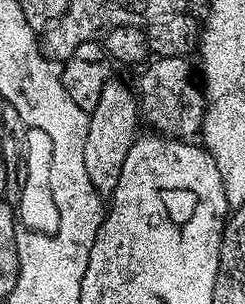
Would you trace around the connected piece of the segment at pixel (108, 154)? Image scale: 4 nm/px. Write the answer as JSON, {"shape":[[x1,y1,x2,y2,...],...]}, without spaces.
{"shape":[[111,77,107,81,107,85,103,85,103,94,99,96,99,105,95,105,95,109,89,115,89,124,87,125,87,141,83,145,83,163,85,172,89,178,90,188,94,192,97,191,104,197,112,196,115,185,119,181,119,173,123,169,123,161,127,161,127,153,131,149,134,139,139,134,137,128,137,119,139,123,139,99,133,91,125,83,120,83,117,77]]}

